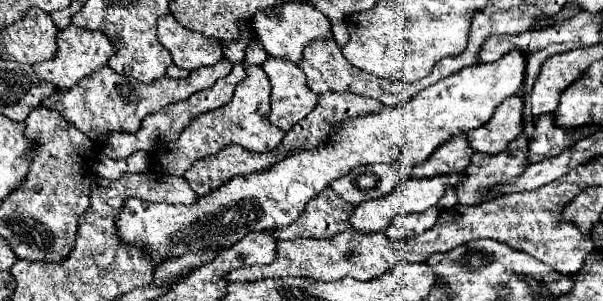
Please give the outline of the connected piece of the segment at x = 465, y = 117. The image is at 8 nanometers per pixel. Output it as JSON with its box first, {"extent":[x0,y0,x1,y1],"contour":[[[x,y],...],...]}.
{"extent":[115,51,523,265],"contour":[[[509,51],[493,63],[465,67],[459,73],[437,81],[417,93],[409,103],[383,107],[379,113],[339,121],[321,149],[299,151],[271,165],[271,169],[263,169],[263,173],[231,177],[231,181],[225,181],[219,189],[211,189],[209,195],[201,195],[195,205],[151,203],[129,197],[115,221],[117,237],[125,245],[139,247],[153,265],[159,265],[185,253],[231,247],[247,233],[287,227],[297,221],[305,205],[333,179],[347,175],[359,165],[391,163],[389,165],[399,165],[401,171],[409,173],[412,178],[411,168],[425,161],[451,135],[485,125],[497,105],[519,93],[523,77],[523,55],[519,51]]]}

